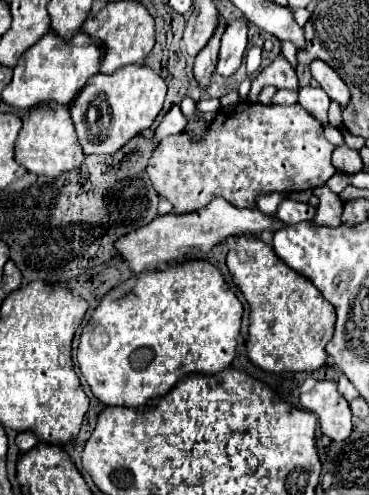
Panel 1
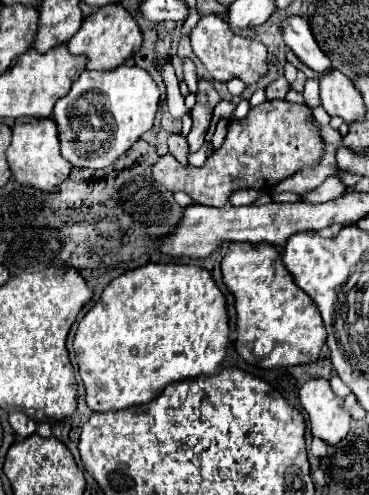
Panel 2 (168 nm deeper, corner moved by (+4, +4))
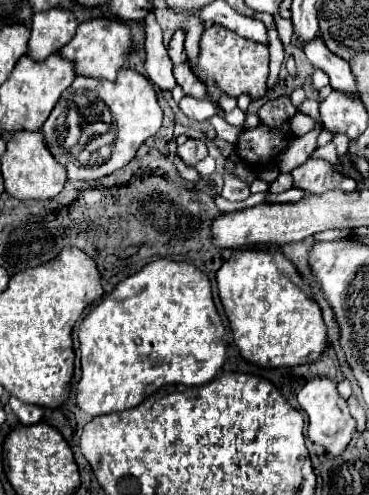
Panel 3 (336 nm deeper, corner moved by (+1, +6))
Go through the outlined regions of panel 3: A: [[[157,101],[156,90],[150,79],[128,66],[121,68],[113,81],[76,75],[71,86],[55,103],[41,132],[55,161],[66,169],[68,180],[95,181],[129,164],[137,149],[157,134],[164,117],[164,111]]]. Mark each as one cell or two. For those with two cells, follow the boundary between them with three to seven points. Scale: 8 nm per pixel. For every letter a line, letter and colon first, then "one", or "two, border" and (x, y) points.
A: one

